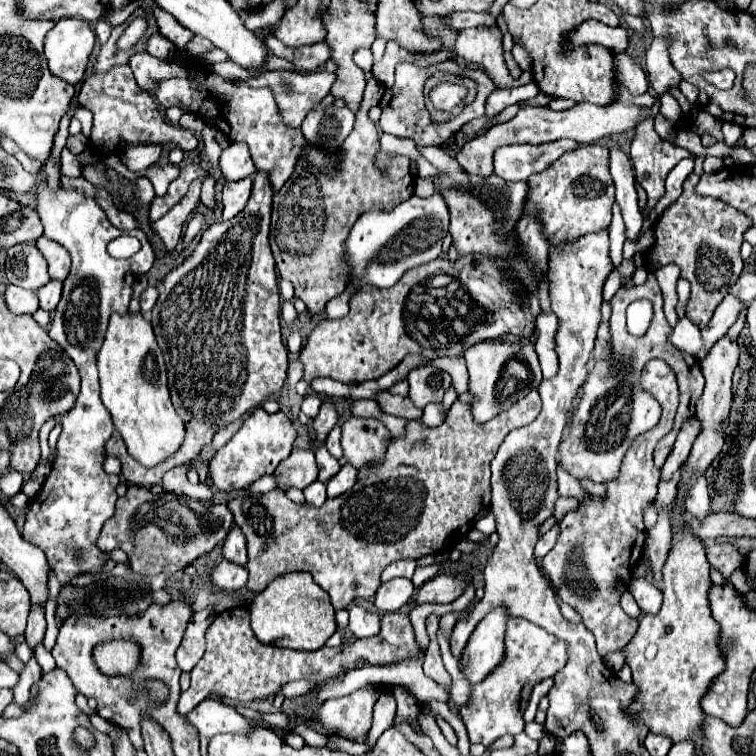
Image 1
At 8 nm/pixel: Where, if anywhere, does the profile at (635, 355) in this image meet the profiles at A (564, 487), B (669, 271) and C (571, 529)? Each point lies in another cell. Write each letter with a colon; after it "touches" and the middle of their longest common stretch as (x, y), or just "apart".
A: touches (568, 471)
B: touches (662, 299)
C: touches (656, 400)

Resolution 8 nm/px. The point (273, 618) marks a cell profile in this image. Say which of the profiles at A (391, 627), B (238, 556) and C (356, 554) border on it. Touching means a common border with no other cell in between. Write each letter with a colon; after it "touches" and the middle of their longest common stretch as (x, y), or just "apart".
A: touches (273, 644)
B: apart
C: touches (311, 577)

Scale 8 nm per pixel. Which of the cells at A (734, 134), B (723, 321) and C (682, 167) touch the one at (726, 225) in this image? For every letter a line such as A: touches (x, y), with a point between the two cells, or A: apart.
A: apart
B: touches (714, 311)
C: touches (677, 198)

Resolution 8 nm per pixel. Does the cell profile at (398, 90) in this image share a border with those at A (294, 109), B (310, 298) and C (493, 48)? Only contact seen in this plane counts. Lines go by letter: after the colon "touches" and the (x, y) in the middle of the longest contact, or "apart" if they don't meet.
A: apart
B: touches (381, 96)
C: touches (478, 68)

